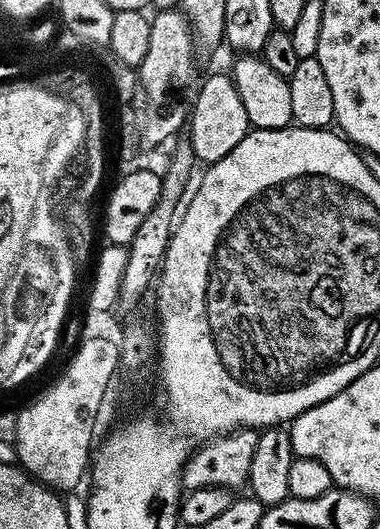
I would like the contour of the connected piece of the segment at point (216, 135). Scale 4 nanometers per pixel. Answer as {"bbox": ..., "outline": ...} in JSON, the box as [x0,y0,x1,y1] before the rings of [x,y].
{"bbox":[189,72,252,166],"outline":[[[226,72],[211,73],[203,81],[195,102],[191,105],[189,113],[189,129],[191,125],[191,138],[189,144],[195,152],[196,162],[204,166],[217,163],[245,139],[245,135],[252,128],[251,120],[245,115],[245,103],[241,103],[241,95],[237,95],[235,80]]]}

